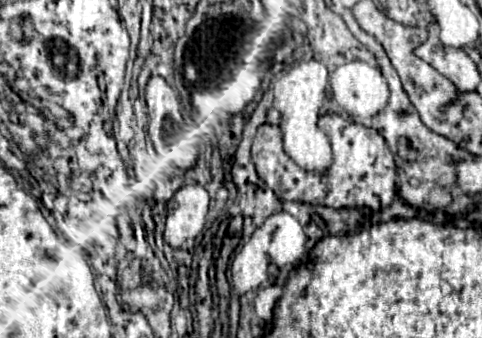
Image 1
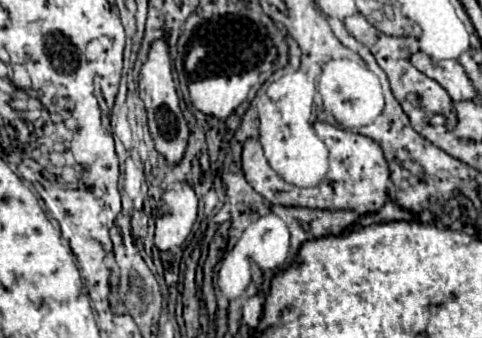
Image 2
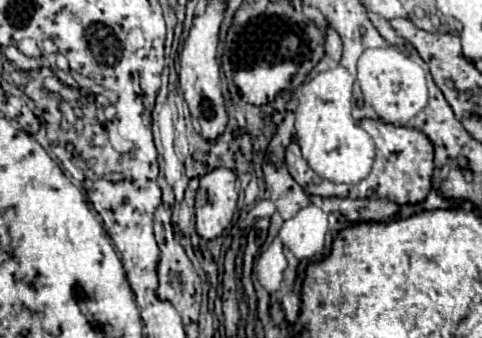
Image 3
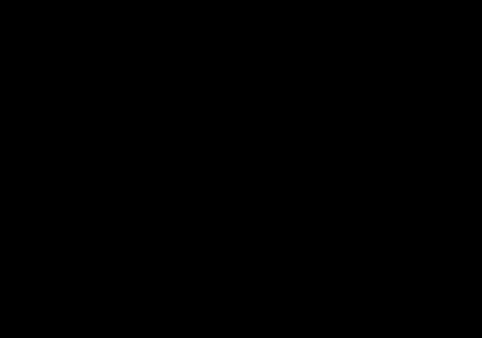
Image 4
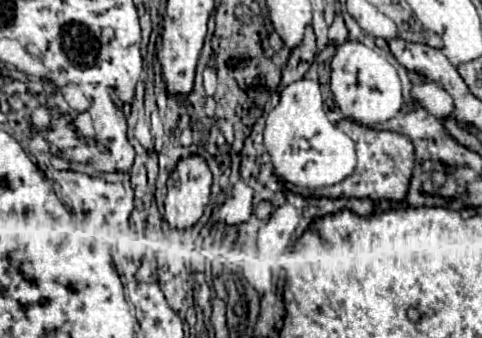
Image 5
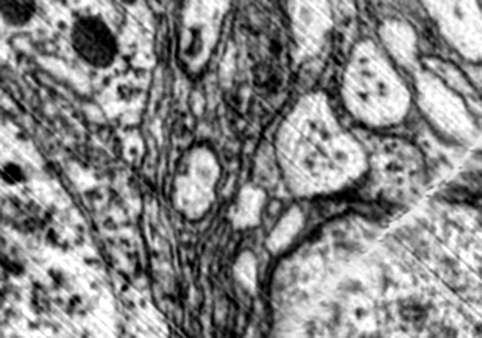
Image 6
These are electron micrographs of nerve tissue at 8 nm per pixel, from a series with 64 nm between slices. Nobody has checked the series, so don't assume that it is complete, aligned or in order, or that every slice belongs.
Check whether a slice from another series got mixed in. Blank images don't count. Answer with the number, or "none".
none

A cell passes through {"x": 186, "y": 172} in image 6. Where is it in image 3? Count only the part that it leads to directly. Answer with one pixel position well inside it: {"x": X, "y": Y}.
{"x": 216, "y": 196}

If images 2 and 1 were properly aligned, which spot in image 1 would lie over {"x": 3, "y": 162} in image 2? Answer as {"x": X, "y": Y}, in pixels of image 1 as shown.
{"x": 6, "y": 167}

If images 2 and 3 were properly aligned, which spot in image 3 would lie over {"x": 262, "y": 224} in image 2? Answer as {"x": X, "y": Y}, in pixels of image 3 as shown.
{"x": 303, "y": 217}

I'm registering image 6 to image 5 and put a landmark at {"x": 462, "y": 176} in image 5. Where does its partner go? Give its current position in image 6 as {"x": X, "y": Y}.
{"x": 479, "y": 175}

